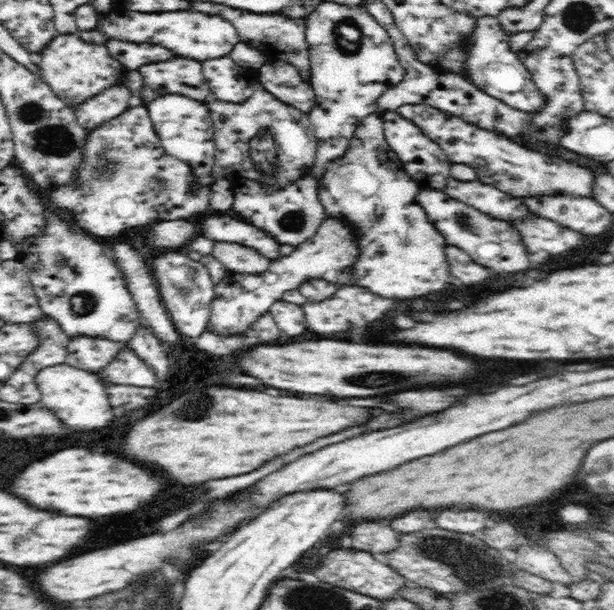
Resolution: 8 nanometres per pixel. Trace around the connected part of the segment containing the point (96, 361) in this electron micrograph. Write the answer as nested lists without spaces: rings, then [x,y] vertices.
[[[74,336],[70,339],[70,350],[66,364],[80,370],[97,374],[108,366],[121,350],[121,343],[105,338]]]

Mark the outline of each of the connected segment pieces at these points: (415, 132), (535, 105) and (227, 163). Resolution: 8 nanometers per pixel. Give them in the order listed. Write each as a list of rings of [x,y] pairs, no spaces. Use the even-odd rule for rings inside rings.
[[[386,112],[382,118],[384,118],[386,140],[397,157],[404,162],[406,172],[412,174],[412,178],[416,178],[422,184],[422,188],[442,190],[450,178],[450,164],[452,164],[452,162],[448,162],[448,156],[444,154],[444,150],[436,142],[432,142],[428,136],[424,136],[416,124],[402,118],[400,114]]]
[[[484,15],[478,17],[476,20],[476,28],[474,32],[470,34],[470,38],[466,38],[466,53],[468,53],[468,60],[466,60],[466,66],[464,66],[464,73],[466,73],[466,80],[470,81],[472,85],[476,85],[478,89],[484,91],[486,94],[497,98],[502,102],[506,102],[507,106],[514,108],[515,110],[524,110],[524,112],[538,112],[546,107],[546,97],[538,90],[538,87],[532,80],[532,75],[524,66],[524,63],[520,61],[518,52],[514,52],[508,45],[509,37],[513,34],[500,27],[500,21],[495,16]]]
[[[264,87],[256,89],[256,92],[242,104],[224,104],[226,106],[224,110],[220,100],[212,100],[206,106],[214,120],[214,142],[216,142],[216,154],[214,154],[216,160],[212,170],[214,178],[234,178],[234,174],[238,174],[238,178],[250,178],[268,188],[278,190],[284,188],[286,184],[297,182],[306,170],[312,169],[317,153],[317,141],[308,114],[279,102]],[[262,129],[268,129],[277,144],[277,172],[272,177],[264,173],[258,174],[248,153],[252,138]]]

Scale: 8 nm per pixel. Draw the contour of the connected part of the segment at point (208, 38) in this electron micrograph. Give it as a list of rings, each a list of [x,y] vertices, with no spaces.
[[[120,12],[120,14],[108,14],[100,22],[100,30],[107,38],[114,40],[126,40],[126,42],[150,42],[150,44],[162,44],[166,48],[172,48],[176,54],[186,58],[196,58],[200,62],[208,58],[218,58],[228,54],[234,44],[240,42],[238,32],[234,26],[218,16],[206,16],[198,12],[162,12],[162,14],[142,14],[142,12]]]

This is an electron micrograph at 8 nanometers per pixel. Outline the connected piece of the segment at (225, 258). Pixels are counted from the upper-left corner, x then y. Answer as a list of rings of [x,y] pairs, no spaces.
[[[216,242],[212,256],[216,256],[230,272],[236,271],[242,274],[266,272],[271,262],[252,248],[244,248],[238,244],[222,244],[222,242]]]

